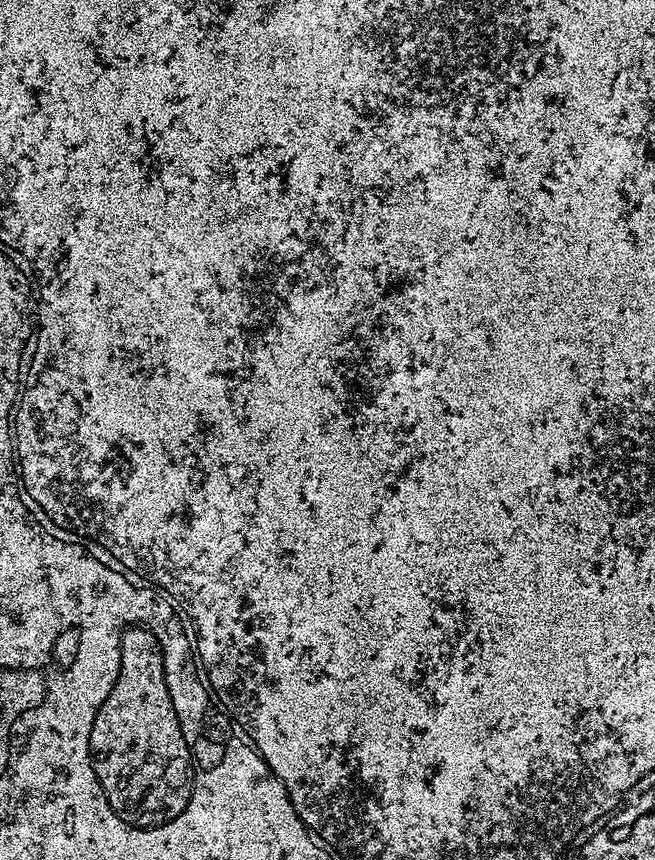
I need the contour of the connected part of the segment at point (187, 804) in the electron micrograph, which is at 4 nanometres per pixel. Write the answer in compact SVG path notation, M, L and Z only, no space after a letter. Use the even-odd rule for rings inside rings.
M129 624L121 632L120 673L114 682L114 690L110 690L94 718L90 746L94 774L102 786L104 797L122 822L133 824L138 830L162 830L168 828L168 824L176 824L176 820L192 808L192 796L196 796L196 784L200 784L200 756L196 756L196 744L188 740L188 728L184 728L180 708L176 708L176 696L172 696L164 640L160 640L152 627Z

